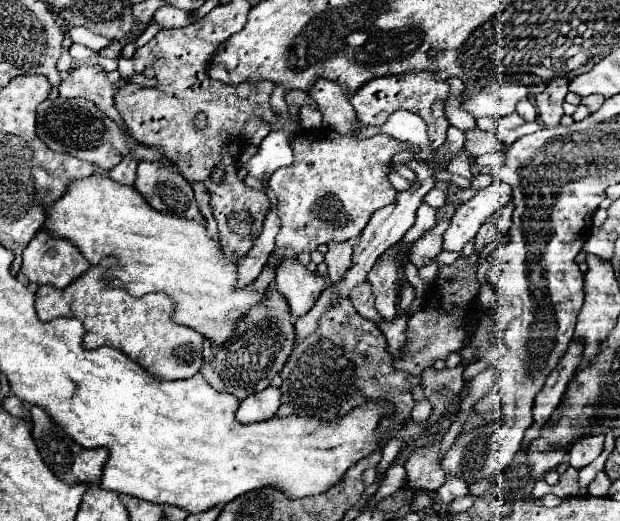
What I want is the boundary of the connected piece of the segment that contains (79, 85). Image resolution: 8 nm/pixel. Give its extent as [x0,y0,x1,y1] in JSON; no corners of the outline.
[58,64,124,124]

